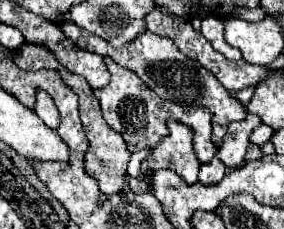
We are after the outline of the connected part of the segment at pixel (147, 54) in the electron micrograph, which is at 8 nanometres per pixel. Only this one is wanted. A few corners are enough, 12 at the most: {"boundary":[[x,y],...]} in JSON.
{"boundary":[[67,21],[77,47],[109,55],[159,97],[207,109],[221,145],[245,107],[173,39],[151,31],[121,49]]}

